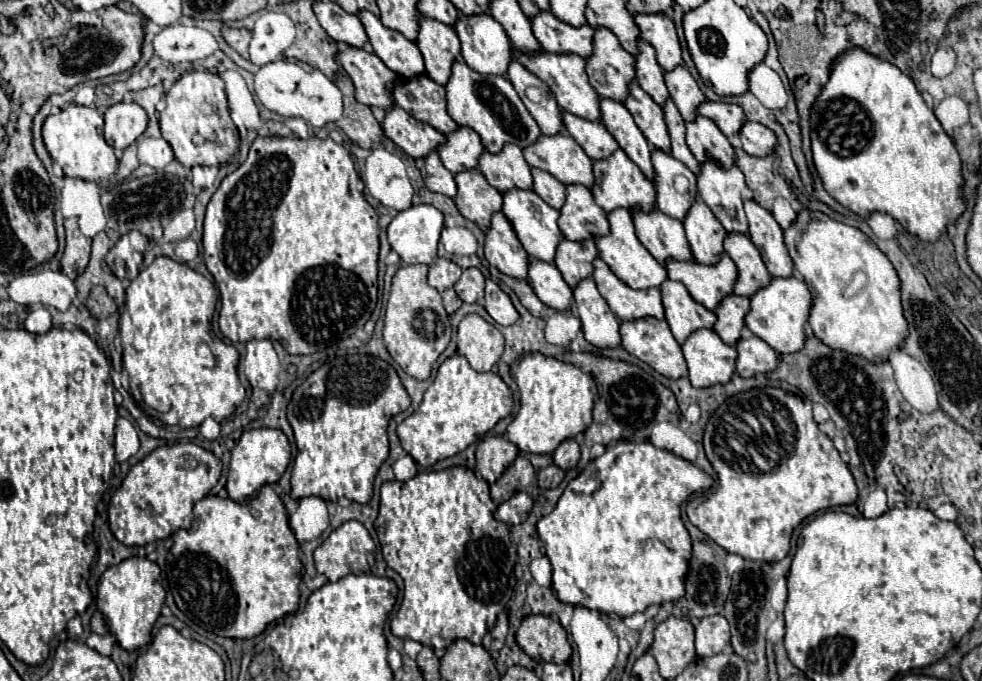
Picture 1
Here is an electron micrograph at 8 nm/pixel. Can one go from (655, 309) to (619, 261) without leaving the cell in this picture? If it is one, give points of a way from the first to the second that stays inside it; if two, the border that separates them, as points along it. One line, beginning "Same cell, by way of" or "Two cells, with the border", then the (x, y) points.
Two cells, with the border (599, 258), (606, 262), (606, 265), (610, 267), (616, 277), (620, 278), (620, 281), (623, 281), (632, 289), (660, 288)

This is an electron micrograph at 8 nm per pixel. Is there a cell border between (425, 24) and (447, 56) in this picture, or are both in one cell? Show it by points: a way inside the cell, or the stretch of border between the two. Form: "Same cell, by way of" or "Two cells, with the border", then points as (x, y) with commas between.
Same cell, by way of (432, 48)

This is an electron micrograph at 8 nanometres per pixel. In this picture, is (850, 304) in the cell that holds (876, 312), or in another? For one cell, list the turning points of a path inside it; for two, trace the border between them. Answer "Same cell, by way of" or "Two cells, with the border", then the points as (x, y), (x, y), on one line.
Same cell, by way of (860, 318)

